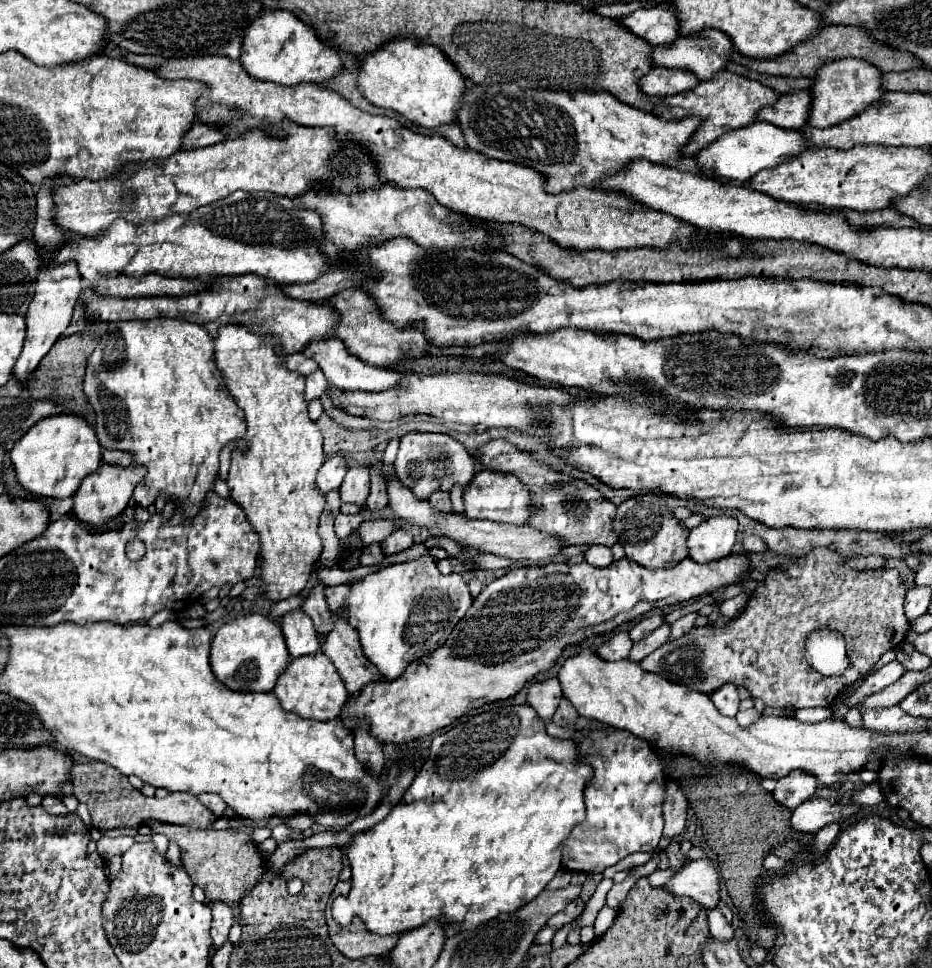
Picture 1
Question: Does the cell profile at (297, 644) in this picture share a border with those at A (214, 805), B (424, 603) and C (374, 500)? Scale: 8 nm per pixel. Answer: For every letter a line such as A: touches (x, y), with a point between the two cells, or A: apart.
A: apart
B: apart
C: apart

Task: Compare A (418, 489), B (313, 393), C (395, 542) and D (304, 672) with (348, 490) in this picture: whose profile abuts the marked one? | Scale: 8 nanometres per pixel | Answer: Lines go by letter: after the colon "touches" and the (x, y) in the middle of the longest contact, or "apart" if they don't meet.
A: apart
B: apart
C: apart
D: apart

